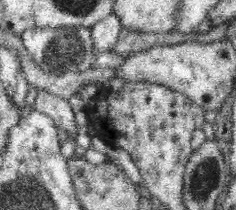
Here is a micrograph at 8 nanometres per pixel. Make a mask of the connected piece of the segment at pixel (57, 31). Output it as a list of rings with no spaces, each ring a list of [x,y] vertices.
[[[60,26],[56,28],[40,28],[25,30],[21,35],[24,48],[32,60],[42,70],[52,74],[66,74],[66,72],[81,72],[89,68],[93,60],[93,38],[91,28],[84,26]]]

